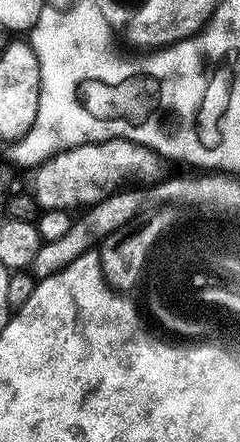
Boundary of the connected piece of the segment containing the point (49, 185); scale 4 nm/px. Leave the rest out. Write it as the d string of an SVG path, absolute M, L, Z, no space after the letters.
M112 138L102 142L88 142L82 146L76 146L70 150L59 152L53 158L49 158L42 166L36 167L31 193L36 205L41 210L68 210L76 211L78 208L93 206L103 201L107 196L116 194L122 188L148 188L164 179L167 171L166 159L157 154L151 148L143 144L135 144L131 140Z

